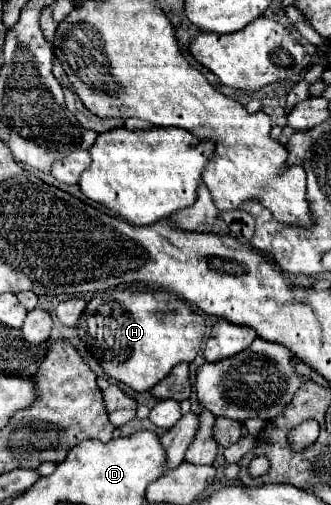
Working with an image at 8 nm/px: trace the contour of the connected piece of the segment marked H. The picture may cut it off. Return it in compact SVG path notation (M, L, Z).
M103 290L87 302L87 308L77 322L77 334L89 352L99 360L107 376L123 382L135 392L145 392L161 382L173 370L173 366L193 362L205 336L205 320L169 290L135 290L131 294L129 290Z

